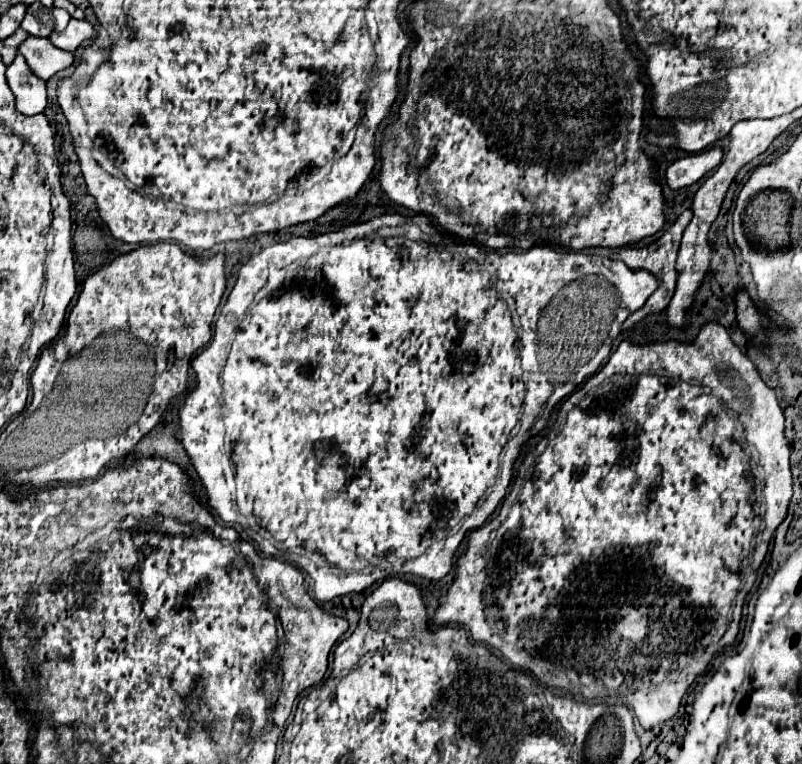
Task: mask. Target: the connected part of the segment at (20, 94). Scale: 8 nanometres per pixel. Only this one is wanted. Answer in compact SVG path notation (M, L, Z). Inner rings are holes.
M17 55L15 61L7 67L5 77L15 95L15 107L19 113L25 113L27 117L43 113L47 105L45 81L37 81L37 77L29 73L29 67L25 65L25 57Z

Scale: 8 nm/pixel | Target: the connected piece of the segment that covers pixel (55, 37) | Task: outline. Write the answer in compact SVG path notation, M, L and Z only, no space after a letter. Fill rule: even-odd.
M71 19L69 25L65 27L65 31L53 31L49 35L49 41L59 49L75 51L85 39L91 39L93 35L95 35L95 29L93 29L93 25L89 21Z

